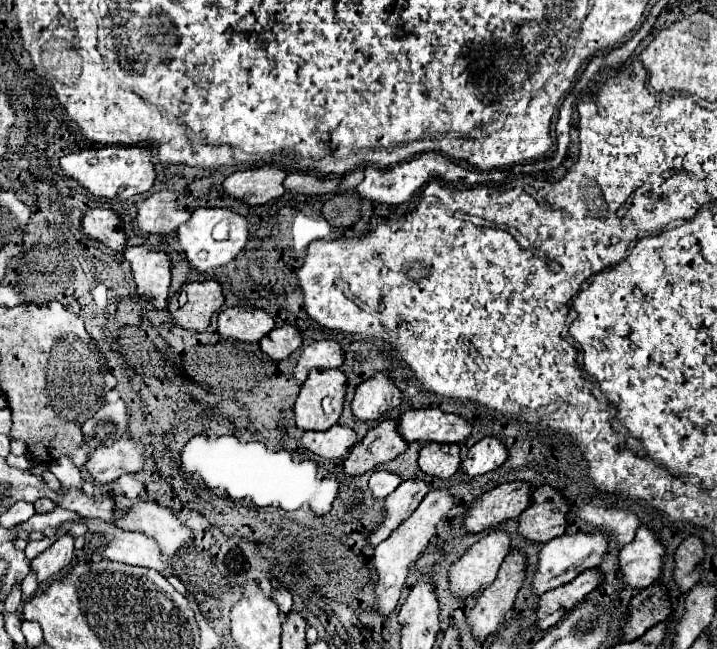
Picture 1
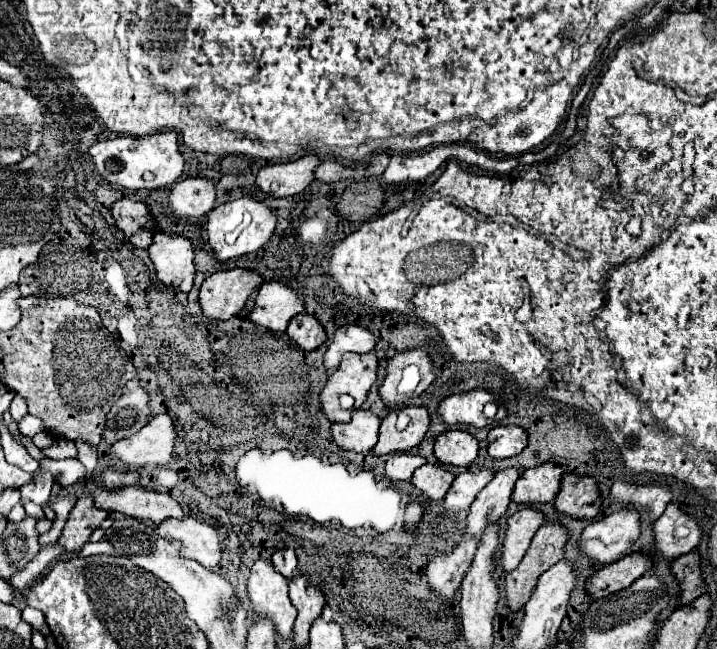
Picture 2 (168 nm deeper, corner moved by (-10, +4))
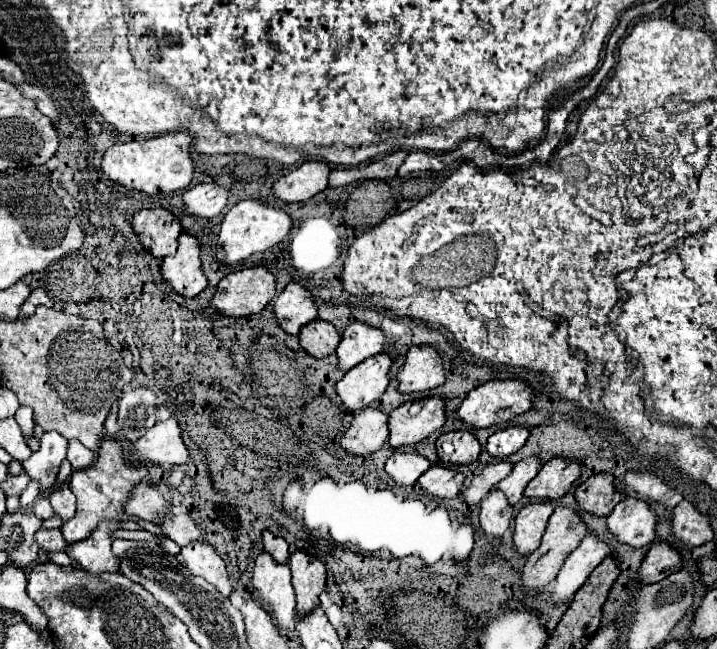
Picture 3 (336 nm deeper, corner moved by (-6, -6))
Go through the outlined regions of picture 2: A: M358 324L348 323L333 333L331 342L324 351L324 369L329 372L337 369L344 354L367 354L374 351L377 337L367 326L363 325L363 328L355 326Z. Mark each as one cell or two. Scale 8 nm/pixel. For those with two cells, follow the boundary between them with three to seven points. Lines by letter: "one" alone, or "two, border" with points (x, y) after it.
A: one

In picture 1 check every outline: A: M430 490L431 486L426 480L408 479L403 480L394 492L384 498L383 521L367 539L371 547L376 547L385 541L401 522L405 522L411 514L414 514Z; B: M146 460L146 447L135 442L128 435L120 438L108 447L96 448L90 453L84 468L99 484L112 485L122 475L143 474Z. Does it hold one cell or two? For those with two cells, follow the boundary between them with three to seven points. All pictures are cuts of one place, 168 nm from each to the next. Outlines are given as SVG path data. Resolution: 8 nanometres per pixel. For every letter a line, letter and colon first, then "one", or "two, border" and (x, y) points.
A: one
B: one

